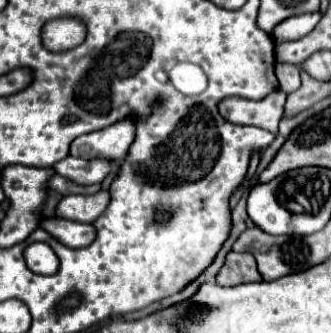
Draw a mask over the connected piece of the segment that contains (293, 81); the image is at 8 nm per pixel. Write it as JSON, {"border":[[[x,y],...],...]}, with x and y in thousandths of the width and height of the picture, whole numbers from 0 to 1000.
{"border":[[[834,189],[834,231],[840,231],[846,267],[858,279],[882,279],[906,261],[906,207],[894,195]]]}

